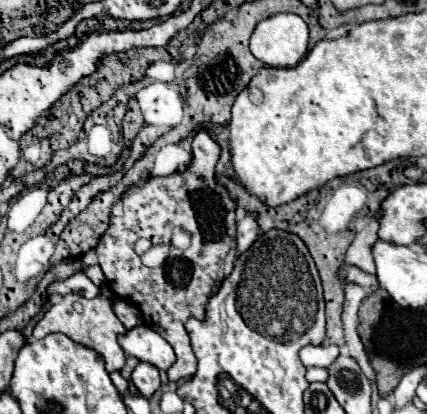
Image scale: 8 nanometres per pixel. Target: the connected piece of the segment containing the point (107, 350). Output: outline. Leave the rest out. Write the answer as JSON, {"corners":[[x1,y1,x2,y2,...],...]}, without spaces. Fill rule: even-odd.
{"corners":[[103,290,101,296,97,298,83,298,79,294,67,294,61,300,57,300,45,314,43,318,35,324,33,328,33,338,43,338,51,332,61,332,65,336,69,336,75,342,81,342,87,348,93,348,95,352,99,352,105,358,105,370,113,372,113,370,121,370,125,364,125,352,119,348,117,344,117,336,125,332,125,326,119,322,119,318,115,316,115,312,111,310,111,302,109,302,111,294,107,290]]}

